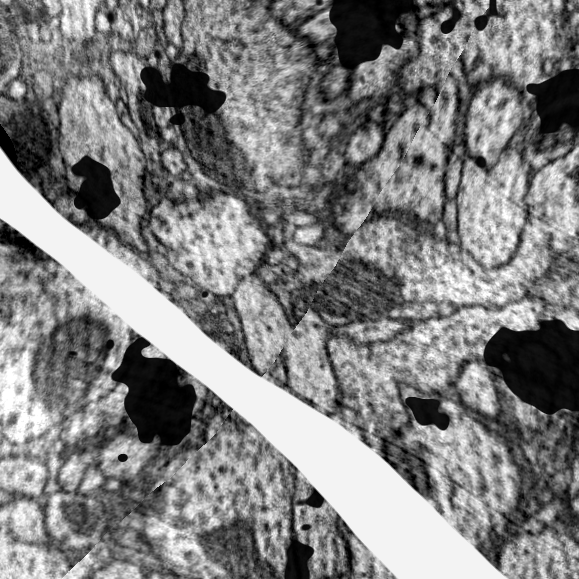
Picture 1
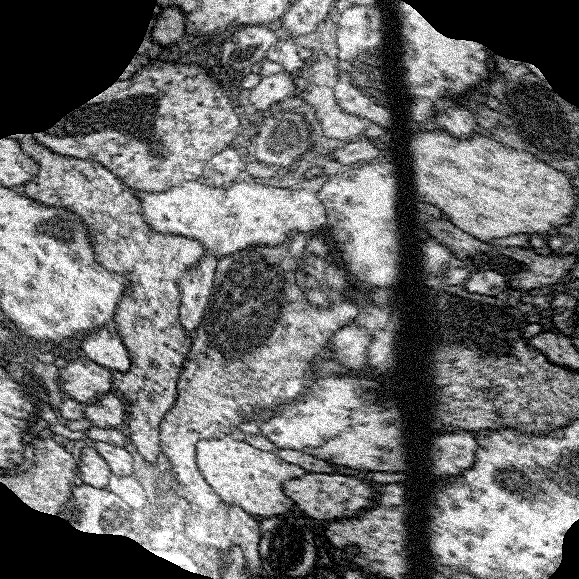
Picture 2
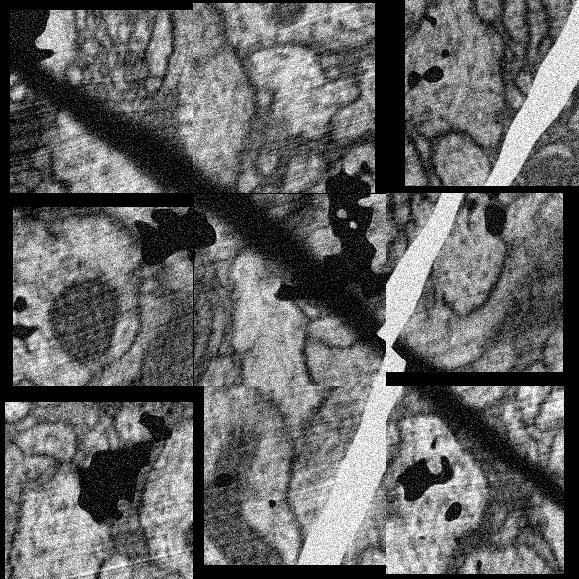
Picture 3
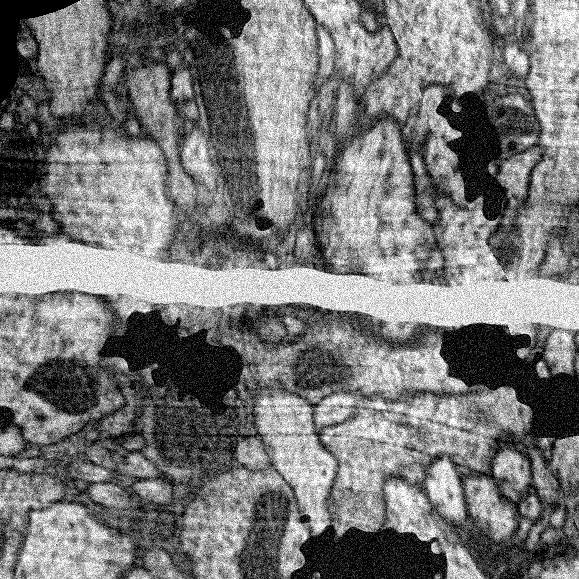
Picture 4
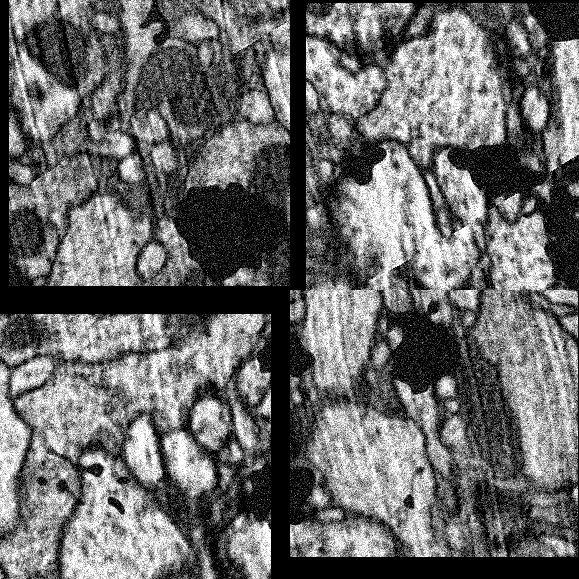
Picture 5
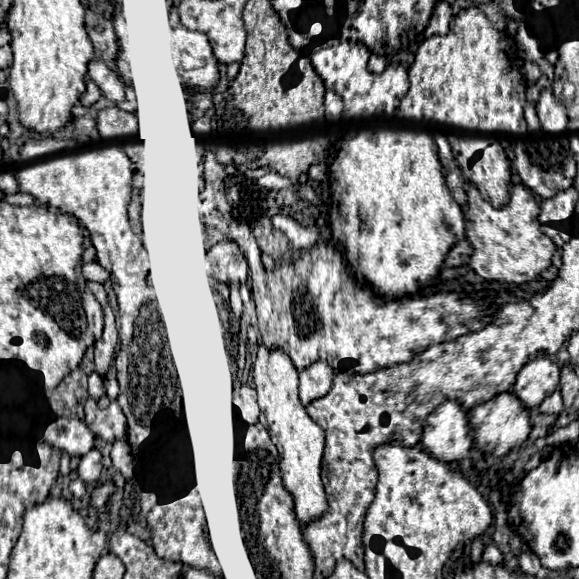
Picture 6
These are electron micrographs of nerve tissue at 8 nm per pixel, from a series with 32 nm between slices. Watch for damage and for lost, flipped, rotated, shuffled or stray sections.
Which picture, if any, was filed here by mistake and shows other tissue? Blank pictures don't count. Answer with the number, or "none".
none

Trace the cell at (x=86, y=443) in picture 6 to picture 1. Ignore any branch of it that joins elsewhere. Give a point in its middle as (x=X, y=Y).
(x=71, y=473)

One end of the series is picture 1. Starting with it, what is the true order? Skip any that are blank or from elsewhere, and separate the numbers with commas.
1, 2, 3, 4, 5, 6

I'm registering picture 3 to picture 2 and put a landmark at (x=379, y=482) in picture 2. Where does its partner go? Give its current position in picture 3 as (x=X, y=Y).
(x=427, y=143)

